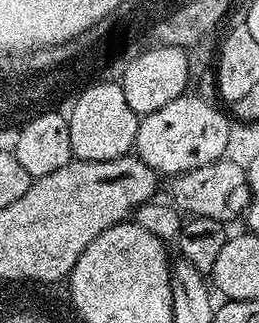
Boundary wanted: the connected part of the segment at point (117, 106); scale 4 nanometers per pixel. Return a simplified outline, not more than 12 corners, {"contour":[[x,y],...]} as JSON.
{"contour":[[87,87],[69,110],[75,159],[109,161],[135,146],[140,116],[122,87]]}

